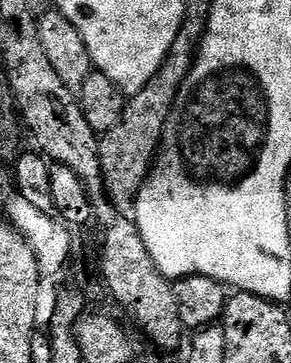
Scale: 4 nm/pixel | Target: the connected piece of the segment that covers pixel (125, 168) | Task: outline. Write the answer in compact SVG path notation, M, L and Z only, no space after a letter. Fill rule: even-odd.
M141 90L127 99L130 108L124 108L126 116L121 116L118 124L114 124L114 132L107 130L99 139L101 168L106 168L103 175L110 176L110 186L104 186L104 193L112 206L131 207L135 203L136 196L144 186L149 170L152 169L156 152L160 148L160 137L172 111L170 104L166 104L164 108L156 106L156 110L138 108L138 96L142 96Z

